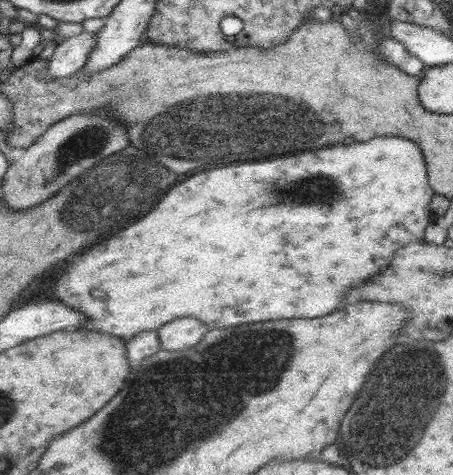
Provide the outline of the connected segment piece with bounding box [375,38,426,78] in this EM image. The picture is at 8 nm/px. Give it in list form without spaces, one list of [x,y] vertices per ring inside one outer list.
[[[393,38],[381,40],[375,48],[375,54],[379,54],[383,60],[410,76],[420,75],[421,78],[422,72],[426,69],[426,65],[419,58],[410,54],[402,43]]]

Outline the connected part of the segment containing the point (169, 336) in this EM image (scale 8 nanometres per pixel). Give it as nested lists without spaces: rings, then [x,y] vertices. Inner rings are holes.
[[[182,318],[165,325],[158,333],[164,349],[179,351],[196,346],[206,332],[209,328],[200,320]]]

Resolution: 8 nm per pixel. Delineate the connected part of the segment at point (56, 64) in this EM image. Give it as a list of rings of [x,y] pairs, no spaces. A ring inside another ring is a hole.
[[[84,31],[58,44],[49,69],[58,78],[70,78],[83,70],[97,45],[97,33]]]

